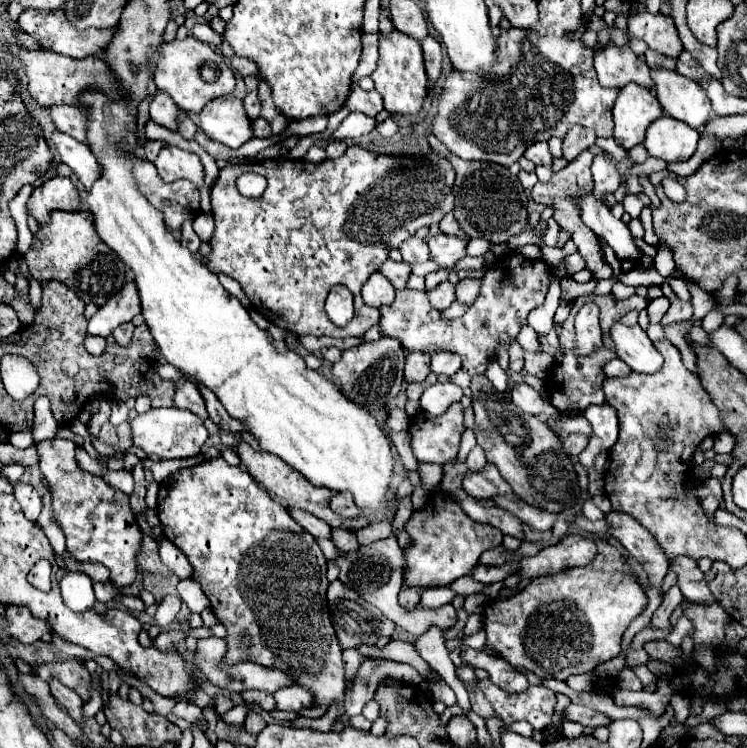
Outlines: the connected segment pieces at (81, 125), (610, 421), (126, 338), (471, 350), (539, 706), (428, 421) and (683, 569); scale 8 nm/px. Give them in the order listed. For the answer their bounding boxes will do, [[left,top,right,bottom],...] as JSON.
[[47,105,85,141],[579,405,619,467],[115,323,135,347],[381,253,549,375],[477,679,555,731],[409,403,463,463],[671,557,715,605]]

